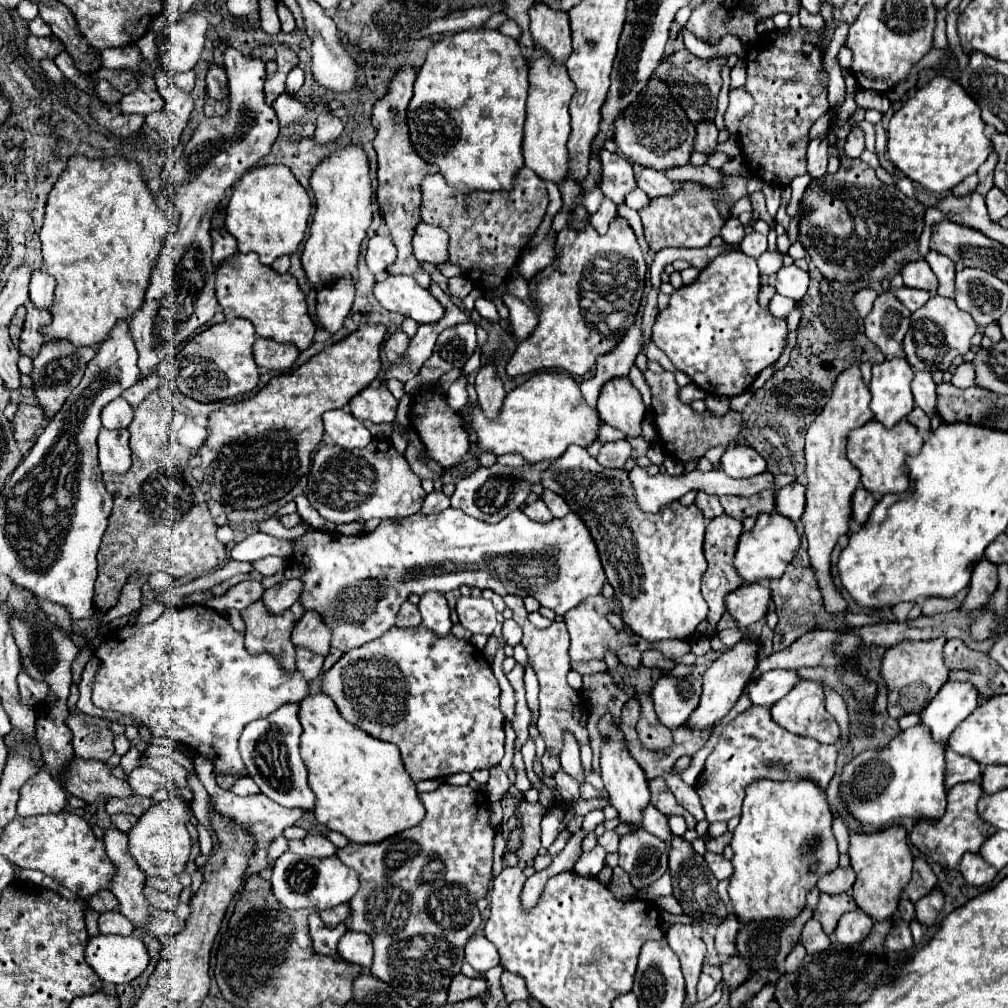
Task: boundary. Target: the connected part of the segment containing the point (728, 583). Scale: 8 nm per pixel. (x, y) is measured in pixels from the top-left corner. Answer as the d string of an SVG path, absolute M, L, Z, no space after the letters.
M719 515L715 519L709 521L707 525L707 533L705 533L705 559L709 563L705 575L703 575L703 581L701 581L701 591L703 591L703 599L707 601L709 605L709 615L707 615L707 621L711 625L711 643L713 645L721 645L719 639L715 637L715 623L721 619L723 611L725 611L725 597L735 591L737 587L743 585L743 581L739 579L739 575L735 575L735 569L733 569L733 553L735 553L735 543L739 539L743 531L743 523L735 517L729 517L729 515Z

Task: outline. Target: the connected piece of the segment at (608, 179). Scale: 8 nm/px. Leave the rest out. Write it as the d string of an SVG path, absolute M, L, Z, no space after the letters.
M601 149L601 161L603 161L603 179L601 179L601 191L605 197L609 197L615 205L625 203L625 195L633 189L637 189L633 165L619 153L609 153L607 149Z

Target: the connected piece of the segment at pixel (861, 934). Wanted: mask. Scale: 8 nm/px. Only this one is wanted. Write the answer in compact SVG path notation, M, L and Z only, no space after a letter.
M851 911L843 915L843 919L839 919L835 937L843 945L855 945L867 939L867 935L871 933L871 927L873 927L873 921L869 915L865 915L863 911Z

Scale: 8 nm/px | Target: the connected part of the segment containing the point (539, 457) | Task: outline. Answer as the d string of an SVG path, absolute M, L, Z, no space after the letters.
M539 373L507 393L495 419L487 419L479 403L471 403L467 407L467 415L463 417L463 427L467 433L477 435L477 443L469 445L465 459L473 459L489 451L493 455L519 453L525 461L539 463L557 459L573 443L587 447L597 437L599 417L597 411L587 407L579 385L569 375Z

